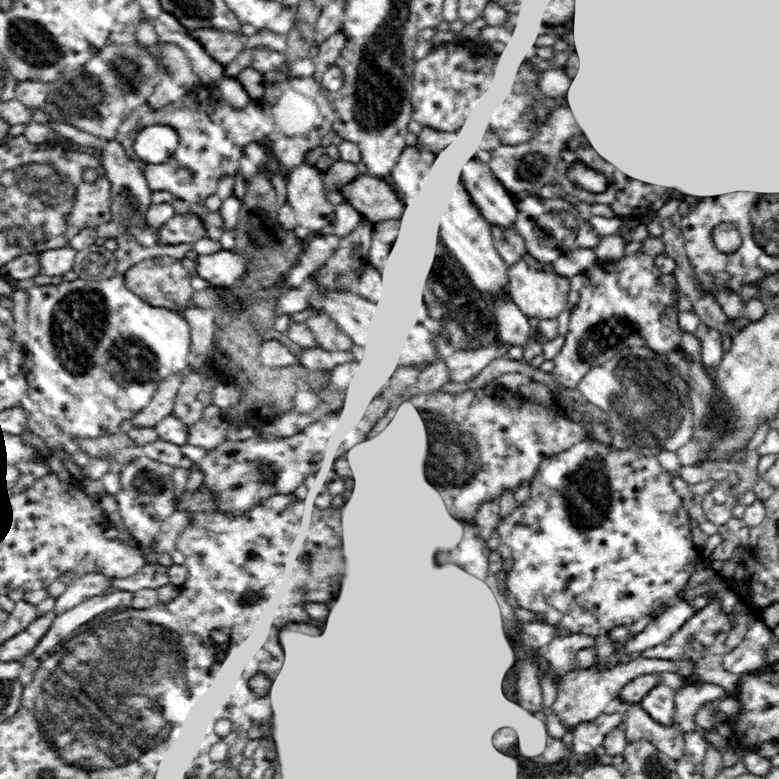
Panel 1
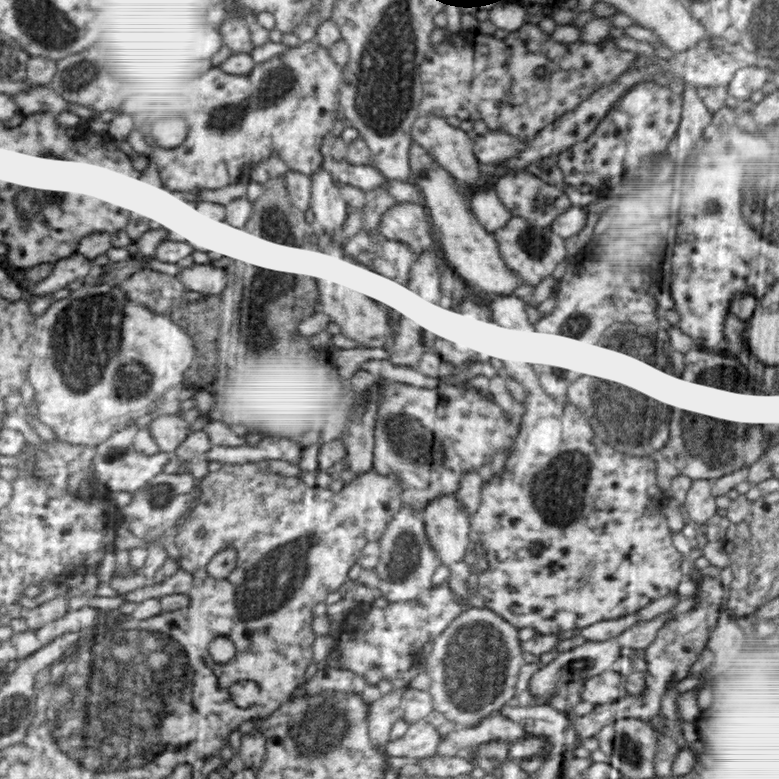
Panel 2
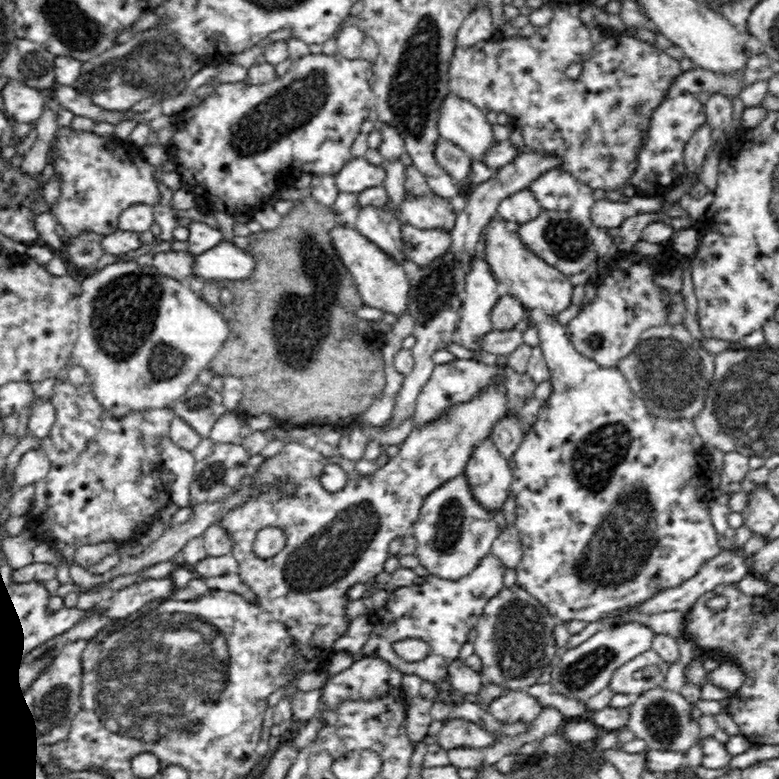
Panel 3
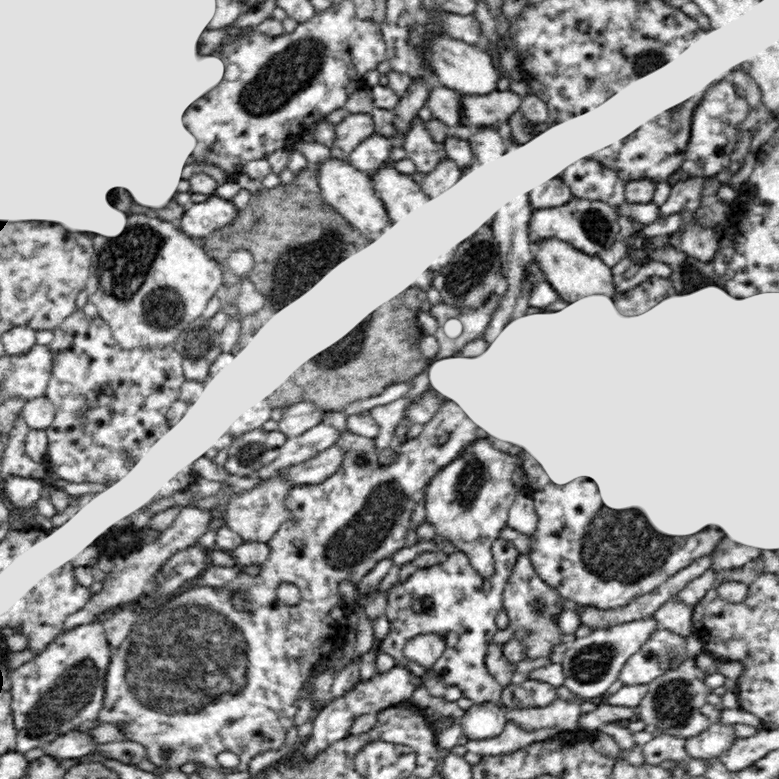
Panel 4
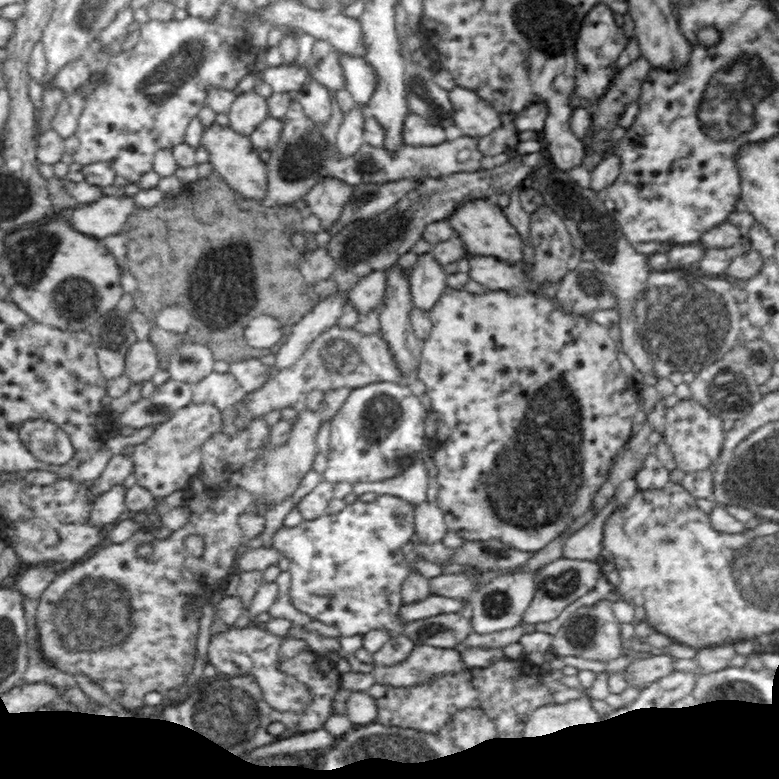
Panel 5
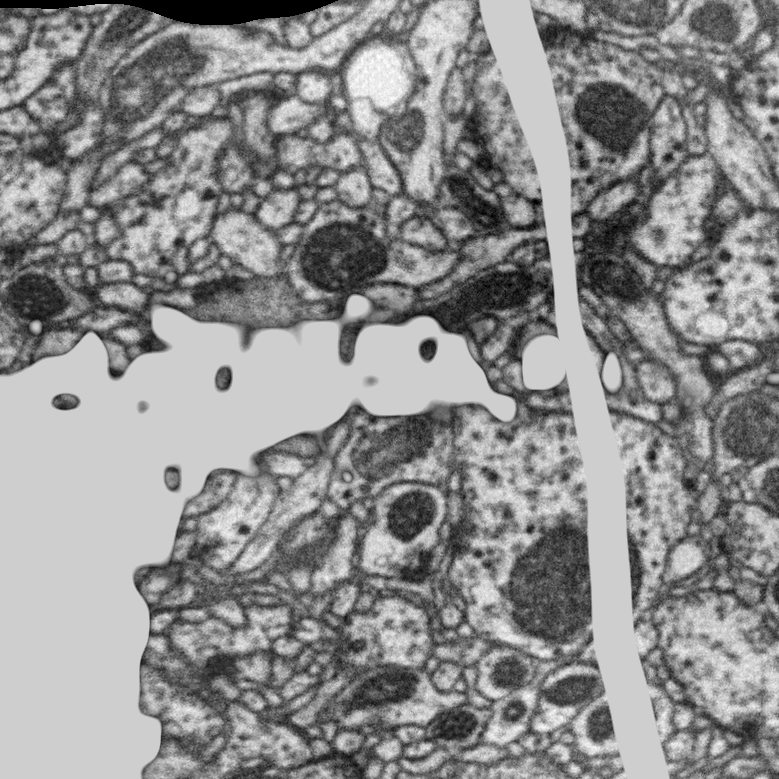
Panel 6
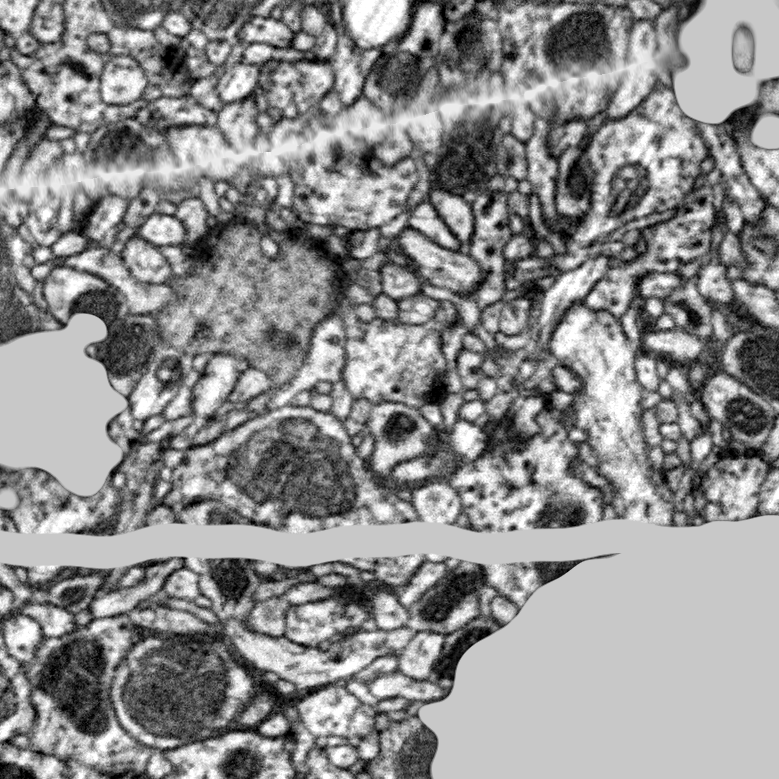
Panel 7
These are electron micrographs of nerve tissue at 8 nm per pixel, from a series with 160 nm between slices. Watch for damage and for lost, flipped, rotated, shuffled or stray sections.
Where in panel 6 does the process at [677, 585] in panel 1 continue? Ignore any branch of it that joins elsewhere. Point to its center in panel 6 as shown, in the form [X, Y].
[557, 507]

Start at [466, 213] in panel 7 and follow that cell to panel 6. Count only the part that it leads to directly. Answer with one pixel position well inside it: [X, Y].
[421, 231]

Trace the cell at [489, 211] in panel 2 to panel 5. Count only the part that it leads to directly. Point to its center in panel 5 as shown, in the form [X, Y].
[417, 131]

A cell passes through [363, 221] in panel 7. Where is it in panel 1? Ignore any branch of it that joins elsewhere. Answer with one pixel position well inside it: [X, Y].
[535, 287]

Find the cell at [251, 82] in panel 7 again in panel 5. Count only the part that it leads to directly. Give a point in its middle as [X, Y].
[343, 33]

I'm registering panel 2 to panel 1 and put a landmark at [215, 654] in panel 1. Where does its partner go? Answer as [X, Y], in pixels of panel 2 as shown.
[219, 673]

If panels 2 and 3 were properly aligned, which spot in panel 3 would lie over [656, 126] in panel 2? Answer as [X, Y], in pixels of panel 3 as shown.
[688, 140]

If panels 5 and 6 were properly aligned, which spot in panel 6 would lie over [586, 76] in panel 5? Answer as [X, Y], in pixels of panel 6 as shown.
[657, 181]

